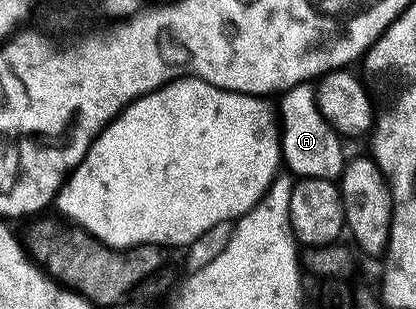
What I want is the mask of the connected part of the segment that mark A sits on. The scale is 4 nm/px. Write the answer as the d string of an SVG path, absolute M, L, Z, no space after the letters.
M307 83L293 86L291 90L284 92L281 96L281 103L277 105L277 116L279 120L279 130L281 133L281 155L284 166L289 167L298 178L310 179L331 179L338 180L344 171L347 159L343 157L340 140L335 139L335 135L329 123L318 109L316 90Z

